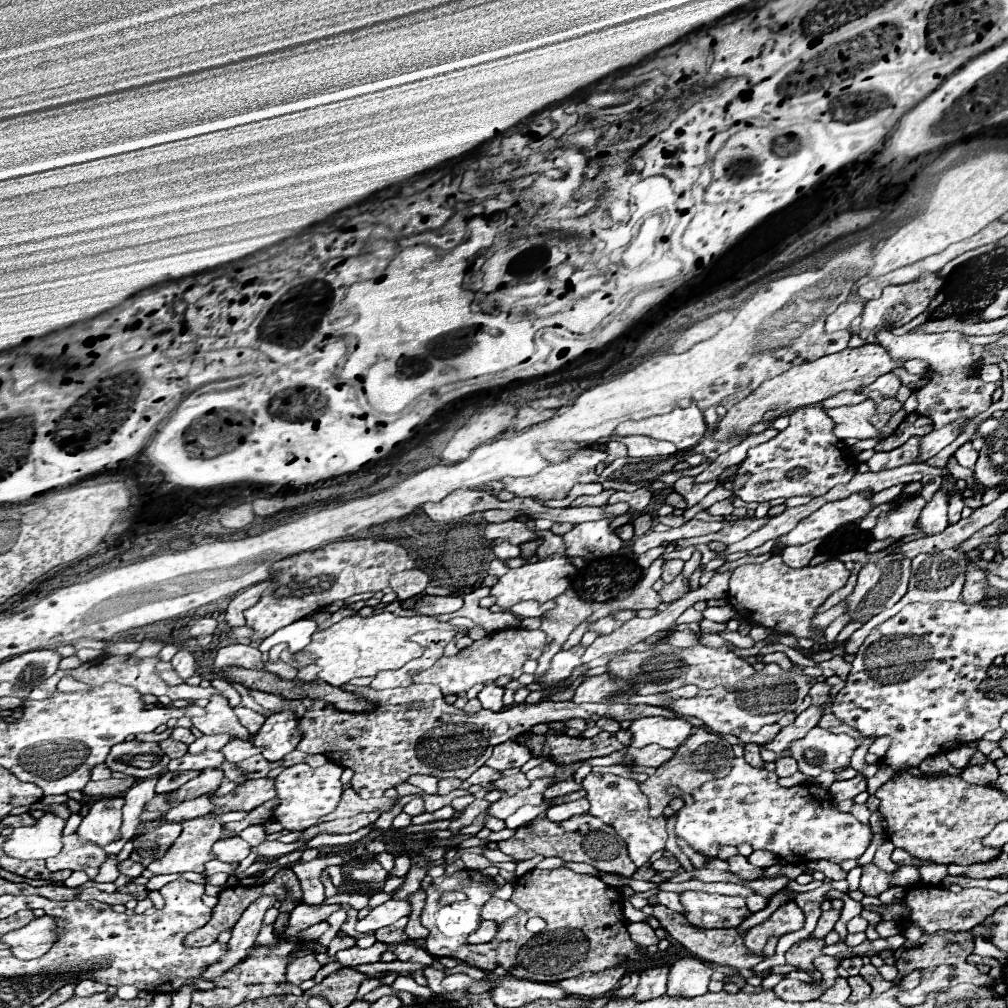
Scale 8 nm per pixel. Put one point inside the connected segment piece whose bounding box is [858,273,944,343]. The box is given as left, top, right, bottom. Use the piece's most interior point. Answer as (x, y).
(897, 305)

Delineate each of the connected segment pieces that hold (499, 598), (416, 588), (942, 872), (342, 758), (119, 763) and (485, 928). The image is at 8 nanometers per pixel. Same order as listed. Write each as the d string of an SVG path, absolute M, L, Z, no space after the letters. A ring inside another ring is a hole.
M552 555L552 557L546 557L546 559L536 561L536 563L526 563L518 569L510 569L490 589L490 595L496 599L496 605L502 609L510 609L512 605L516 605L520 601L530 601L530 599L538 601L538 603L546 603L550 599L556 599L558 595L562 595L568 589L574 573L576 573L576 567L566 557Z
M410 569L410 571L402 571L390 577L390 587L394 589L394 593L398 595L398 601L406 601L418 593L422 593L428 585L430 577L420 571L420 569Z
M923 862L917 866L925 884L940 885L948 877L948 867L944 864Z
M346 685L344 689L358 693L360 697L380 707L372 713L344 713L334 709L330 703L314 701L312 709L304 713L298 725L298 731L302 733L298 749L304 753L322 753L330 761L354 769L352 789L362 799L382 797L386 789L406 781L414 773L434 777L458 777L464 781L488 761L492 749L498 743L504 743L522 731L530 731L534 725L540 723L566 723L568 719L616 719L618 723L622 723L650 715L662 715L668 719L676 717L672 711L662 707L624 703L574 705L570 701L556 703L550 699L544 699L536 705L512 705L498 713L486 709L478 713L466 713L446 703L442 691L436 685L410 685L406 689L386 691L372 691L370 687Z
M136 739L114 745L108 753L106 765L112 771L146 779L158 775L164 767L168 767L168 757L162 753L158 743L140 743Z
M482 921L482 925L472 935L468 935L468 943L488 943L496 935L496 929L498 925L494 925L494 921Z

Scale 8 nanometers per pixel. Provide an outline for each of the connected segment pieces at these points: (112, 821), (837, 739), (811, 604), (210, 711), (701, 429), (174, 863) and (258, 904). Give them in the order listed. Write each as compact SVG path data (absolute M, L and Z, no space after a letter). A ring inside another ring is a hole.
M122 797L96 799L88 815L82 819L76 835L82 841L90 841L102 849L118 841L122 825L122 805L124 805Z
M814 727L806 737L794 741L788 753L798 761L798 769L808 777L818 777L824 771L836 771L850 765L858 741L846 733L832 733Z
M774 553L774 557L760 565L740 565L732 571L728 601L744 619L756 625L776 633L790 633L794 637L818 637L818 643L824 643L824 637L812 631L810 619L828 595L844 587L848 577L848 569L838 559L824 561L816 567L792 569L782 561L778 553Z
M216 695L206 705L206 715L192 717L192 723L196 729L200 729L204 735L218 735L228 733L230 737L238 737L248 741L250 733L240 725L238 717L234 715L234 709L230 707L228 699L222 695Z
M696 405L686 409L676 407L674 411L658 417L648 417L642 421L624 421L618 425L616 435L646 435L660 441L674 443L680 451L692 449L706 435L706 421Z
M214 817L184 821L180 837L174 841L174 845L162 859L152 861L148 865L148 871L152 871L154 875L186 873L186 871L202 873L204 863L212 859L210 849L222 831L222 827L216 823L218 821Z
M258 897L244 913L242 917L238 919L238 923L234 925L232 929L232 939L228 941L228 951L226 955L222 955L216 963L208 965L204 971L202 971L202 979L210 981L214 977L220 977L224 975L226 971L230 971L234 965L238 965L246 955L248 951L252 949L254 941L256 941L256 935L260 933L260 927L262 927L262 917L266 913L266 909L270 909L274 905L274 897Z

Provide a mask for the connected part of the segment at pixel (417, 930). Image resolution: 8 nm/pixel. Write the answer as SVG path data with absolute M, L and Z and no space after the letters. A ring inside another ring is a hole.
M414 919L414 921L408 921L408 925L406 925L406 935L408 935L410 941L422 943L422 941L428 937L428 929L422 927L418 919Z

